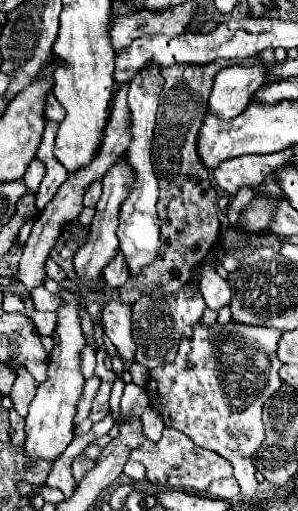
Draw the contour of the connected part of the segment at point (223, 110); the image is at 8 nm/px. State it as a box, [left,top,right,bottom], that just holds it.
[209,64,265,120]

